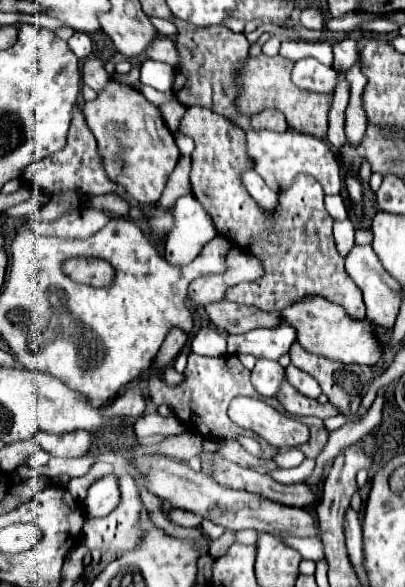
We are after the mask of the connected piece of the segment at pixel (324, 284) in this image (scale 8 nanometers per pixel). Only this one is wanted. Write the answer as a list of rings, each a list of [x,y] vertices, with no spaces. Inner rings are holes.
[[[193,105],[181,117],[177,133],[195,141],[191,189],[205,211],[213,217],[219,235],[229,235],[229,239],[241,245],[241,249],[265,261],[265,277],[261,277],[261,281],[243,283],[241,287],[231,287],[225,295],[229,301],[255,305],[265,311],[283,311],[305,297],[323,297],[331,303],[343,305],[353,317],[365,317],[363,293],[343,269],[343,257],[337,253],[331,231],[333,217],[325,209],[325,193],[315,177],[297,175],[291,187],[281,191],[273,215],[267,216],[253,197],[249,197],[239,179],[241,169],[253,167],[250,161],[245,161],[244,130],[223,115]]]

